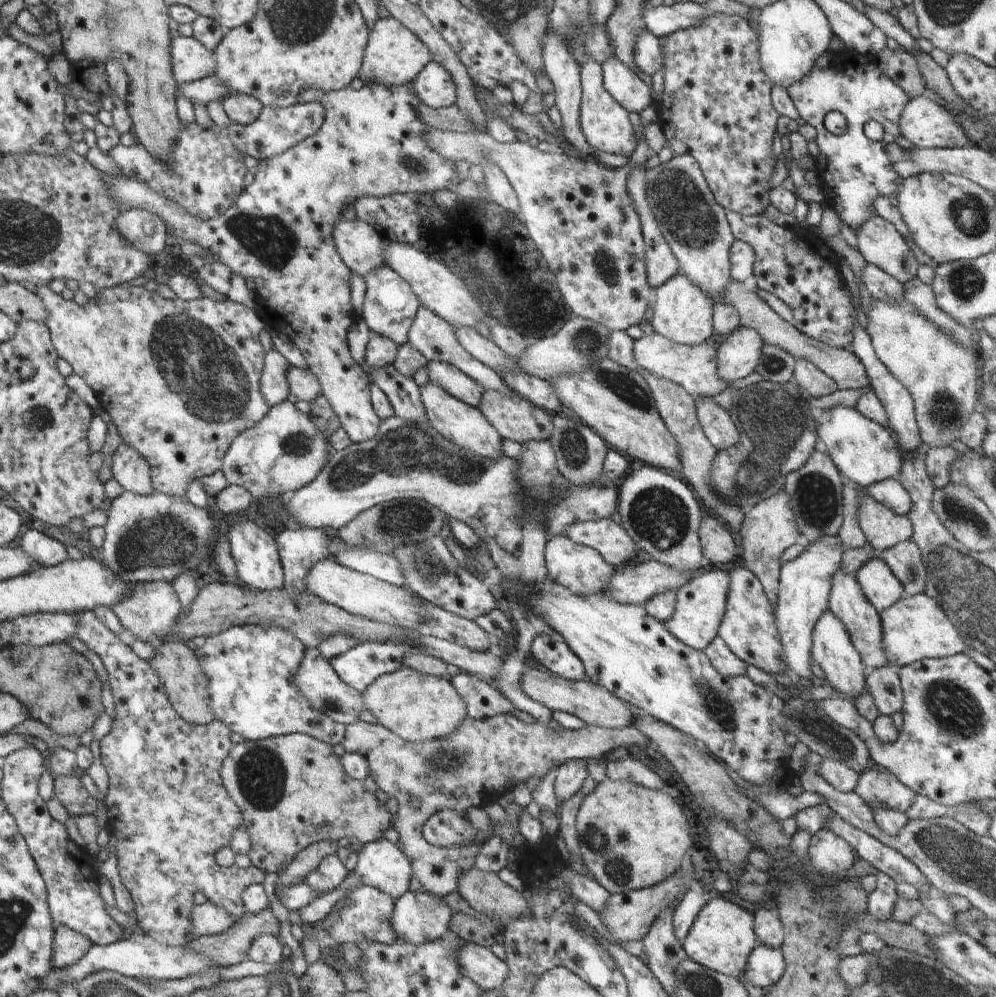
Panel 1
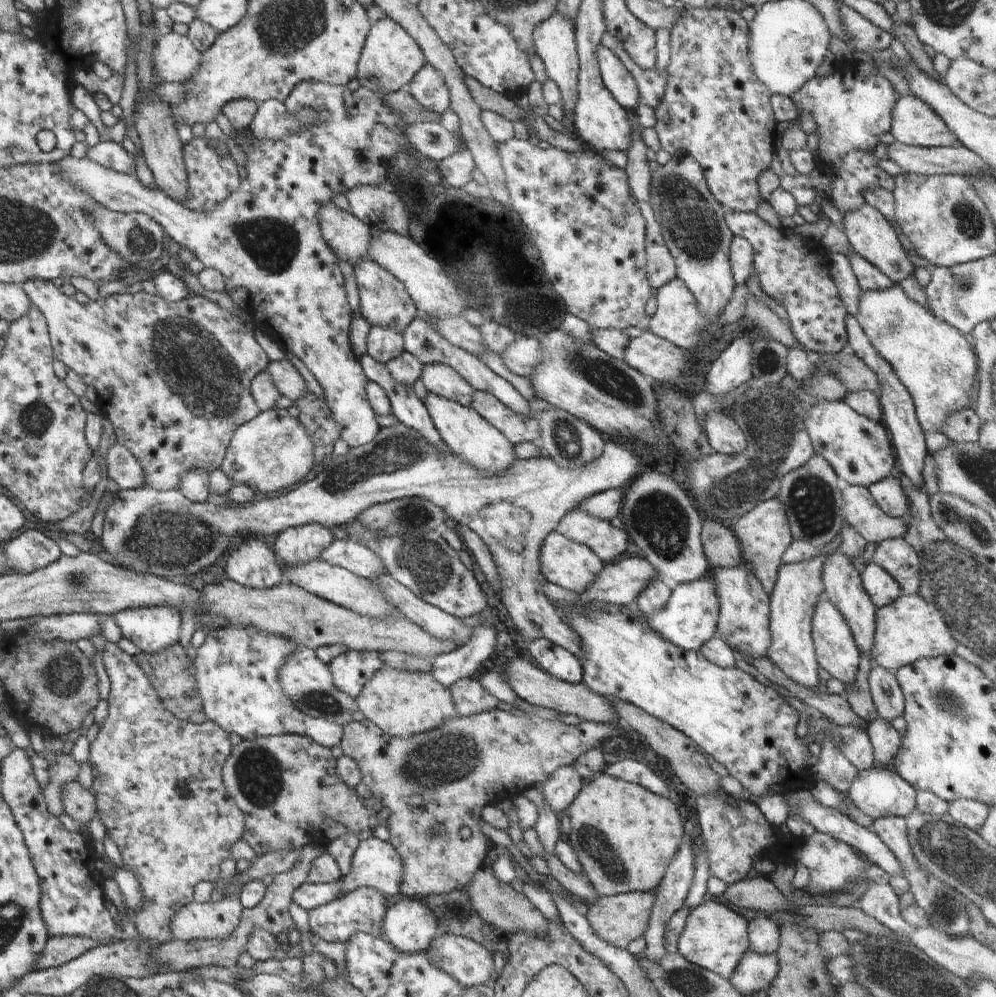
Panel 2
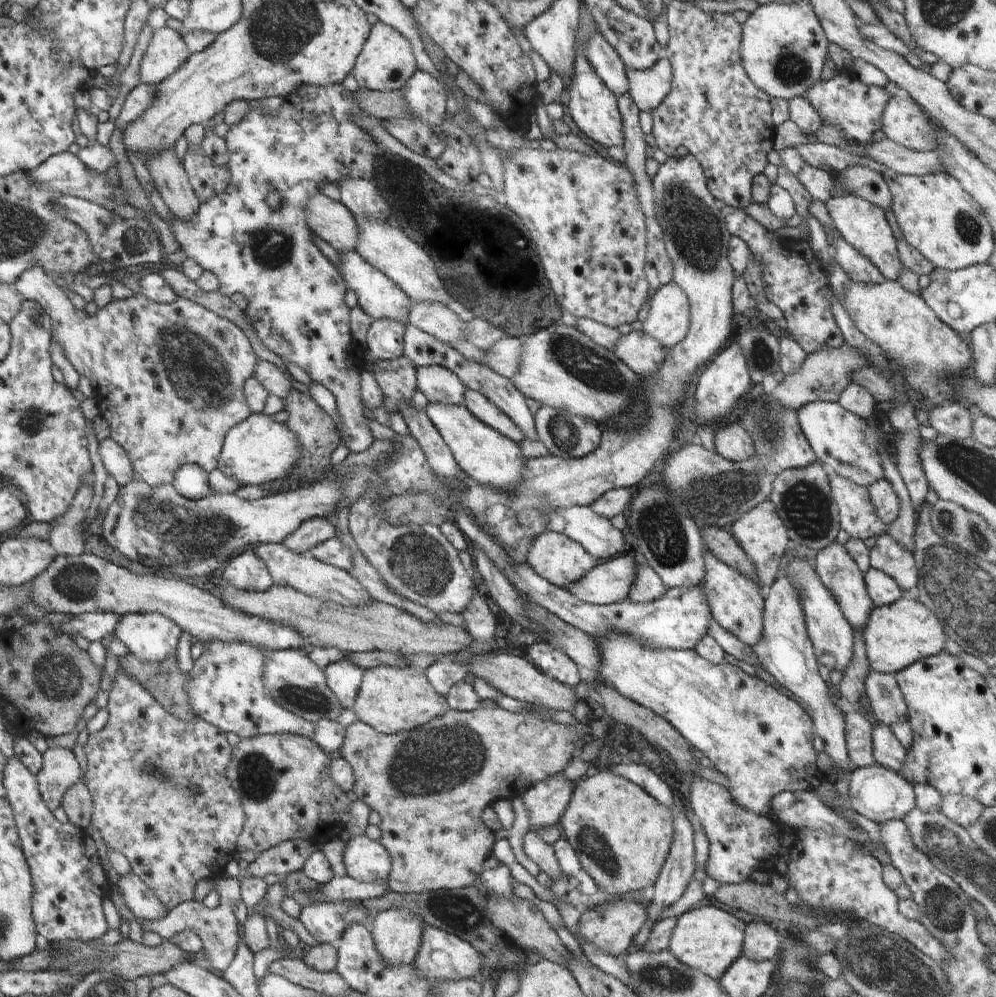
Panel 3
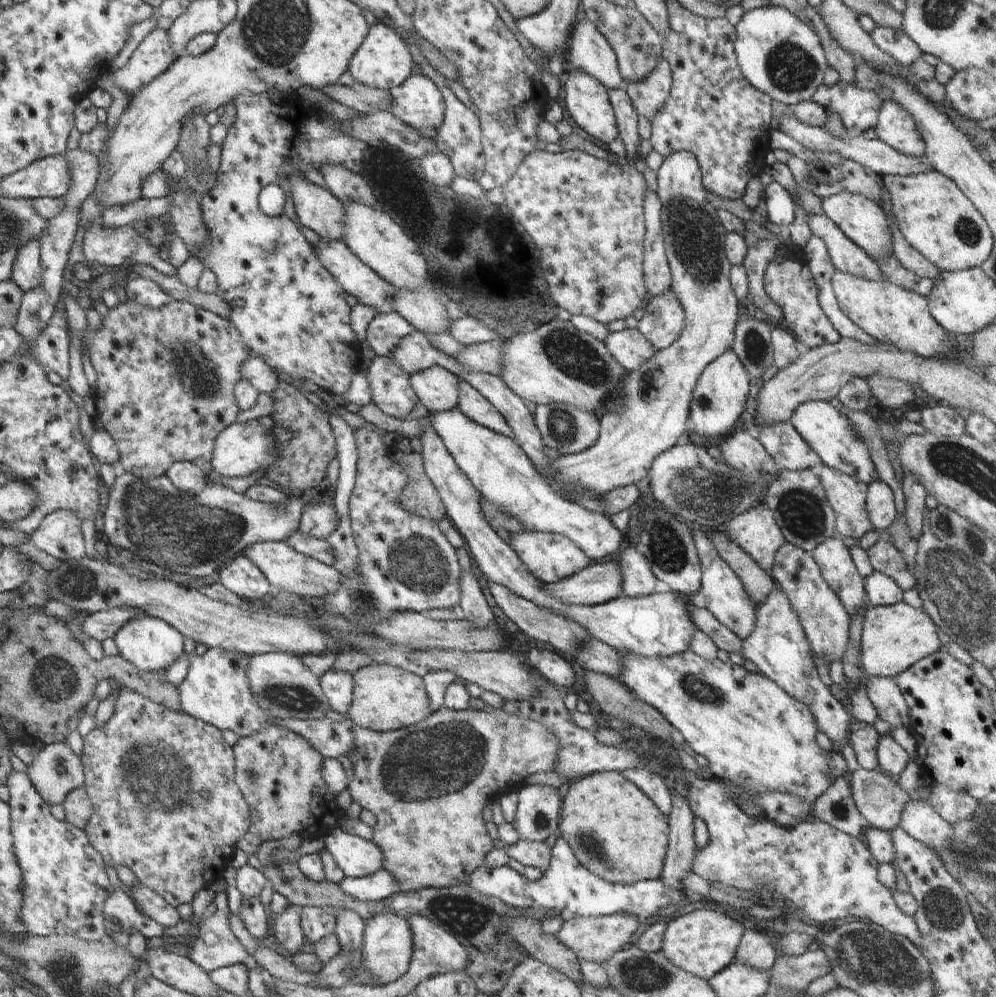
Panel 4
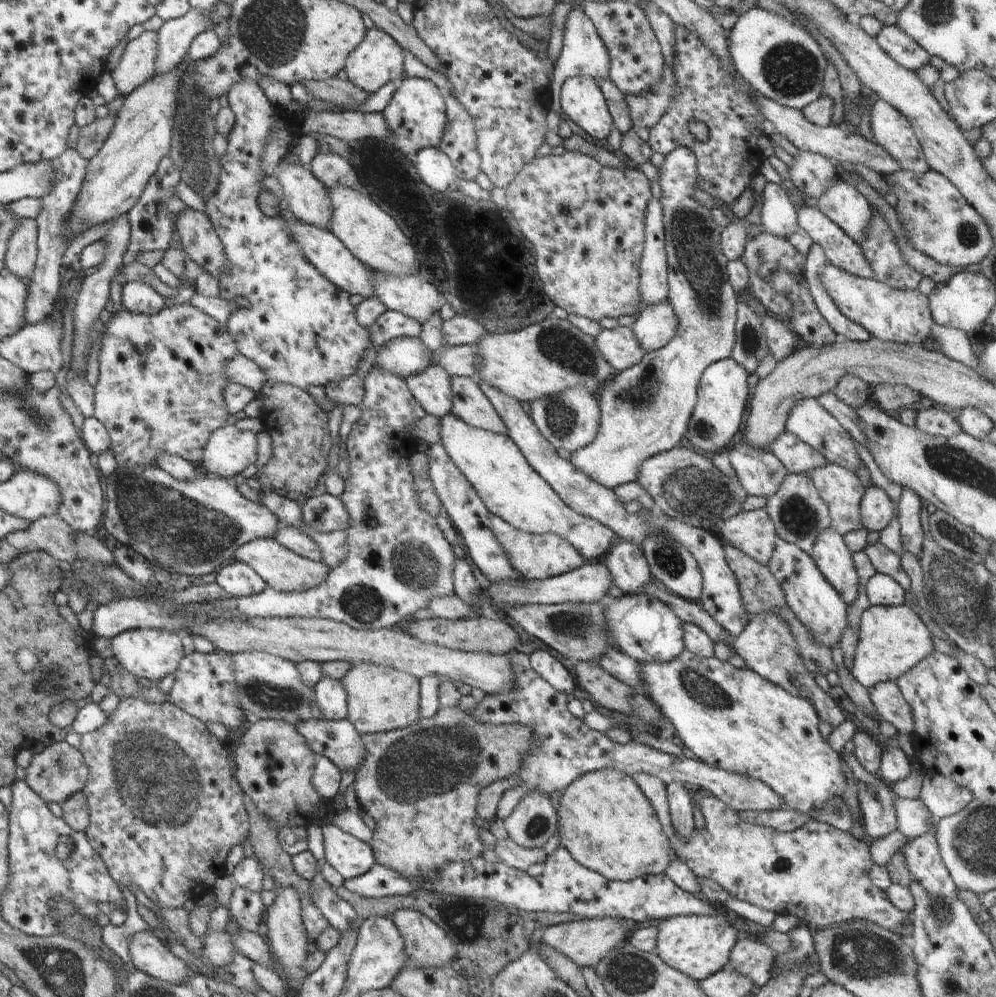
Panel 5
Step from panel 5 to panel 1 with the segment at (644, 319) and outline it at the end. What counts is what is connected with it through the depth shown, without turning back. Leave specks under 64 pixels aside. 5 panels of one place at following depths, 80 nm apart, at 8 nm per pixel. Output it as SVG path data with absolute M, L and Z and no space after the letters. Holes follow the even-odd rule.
M679 274L656 289L656 306L650 312L652 328L656 335L686 346L696 346L706 342L713 330L713 304L701 297L700 292L686 276Z

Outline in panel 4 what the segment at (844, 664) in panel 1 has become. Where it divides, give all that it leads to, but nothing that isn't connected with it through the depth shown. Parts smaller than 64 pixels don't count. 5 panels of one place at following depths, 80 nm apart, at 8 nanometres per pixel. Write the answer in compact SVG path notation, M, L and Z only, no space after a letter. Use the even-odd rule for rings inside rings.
M788 542L784 543L775 554L769 575L784 591L795 614L798 615L813 654L829 665L842 659L849 641L851 616L826 584L822 573L819 572L818 563L809 552Z

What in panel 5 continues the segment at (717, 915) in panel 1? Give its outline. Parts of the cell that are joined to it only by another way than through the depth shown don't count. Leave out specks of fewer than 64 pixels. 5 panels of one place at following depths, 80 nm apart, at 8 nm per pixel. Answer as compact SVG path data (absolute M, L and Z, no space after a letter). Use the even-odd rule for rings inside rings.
M682 915L659 924L656 954L673 969L701 981L724 969L738 940L738 930L716 915Z

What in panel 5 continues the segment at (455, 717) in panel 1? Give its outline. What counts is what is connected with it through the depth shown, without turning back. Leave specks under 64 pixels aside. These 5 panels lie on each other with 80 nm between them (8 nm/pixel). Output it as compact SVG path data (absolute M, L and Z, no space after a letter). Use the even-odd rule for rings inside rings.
M358 663L341 680L347 692L348 719L360 733L395 731L419 719L420 681L410 673L374 663Z

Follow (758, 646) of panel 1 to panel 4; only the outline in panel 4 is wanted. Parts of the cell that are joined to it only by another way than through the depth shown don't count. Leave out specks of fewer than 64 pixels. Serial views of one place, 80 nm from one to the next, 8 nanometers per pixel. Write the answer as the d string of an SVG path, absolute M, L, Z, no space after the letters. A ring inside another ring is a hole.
M693 527L691 533L701 564L702 576L700 592L704 594L706 600L705 608L708 609L708 612L718 622L721 622L742 640L746 640L755 629L757 604L751 601L750 595L747 595L742 581L717 553L717 550L707 535L707 531L702 528Z

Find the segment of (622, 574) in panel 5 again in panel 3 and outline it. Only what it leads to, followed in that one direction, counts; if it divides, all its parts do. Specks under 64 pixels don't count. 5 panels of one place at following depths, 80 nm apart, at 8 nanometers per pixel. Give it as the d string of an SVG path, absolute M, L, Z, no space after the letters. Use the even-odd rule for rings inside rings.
M639 555L637 560L637 578L629 592L629 599L637 603L649 603L658 600L666 591L667 586L662 579L644 563Z

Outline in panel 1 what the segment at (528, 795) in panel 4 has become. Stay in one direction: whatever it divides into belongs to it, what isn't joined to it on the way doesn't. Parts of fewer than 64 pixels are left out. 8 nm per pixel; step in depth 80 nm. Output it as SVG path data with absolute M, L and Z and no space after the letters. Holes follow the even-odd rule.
M568 760L568 762L560 765L556 770L554 781L554 794L558 803L564 802L564 800L572 798L576 792L580 792L584 780L588 776L585 760Z

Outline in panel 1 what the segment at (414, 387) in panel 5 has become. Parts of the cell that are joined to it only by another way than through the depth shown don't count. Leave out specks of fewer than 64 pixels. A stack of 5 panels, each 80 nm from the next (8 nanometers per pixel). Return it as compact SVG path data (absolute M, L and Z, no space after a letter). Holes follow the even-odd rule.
M429 361L426 366L430 382L438 384L438 388L446 390L452 398L478 409L485 390L476 380L470 379L470 376L466 376L452 364Z

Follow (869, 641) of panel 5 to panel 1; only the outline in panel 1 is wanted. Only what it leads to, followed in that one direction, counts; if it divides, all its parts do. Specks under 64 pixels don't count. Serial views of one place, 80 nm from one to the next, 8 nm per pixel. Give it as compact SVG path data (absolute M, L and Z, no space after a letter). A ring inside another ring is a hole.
M926 594L903 597L879 613L882 646L891 666L906 666L923 659L938 659L961 654L970 648L944 610Z

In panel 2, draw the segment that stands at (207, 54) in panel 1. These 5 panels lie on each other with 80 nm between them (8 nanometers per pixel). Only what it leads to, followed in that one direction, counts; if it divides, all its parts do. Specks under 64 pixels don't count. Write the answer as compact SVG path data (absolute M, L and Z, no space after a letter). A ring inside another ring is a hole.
M172 31L160 36L153 57L155 75L164 82L186 83L201 68L202 53L191 43L185 35L179 35Z

